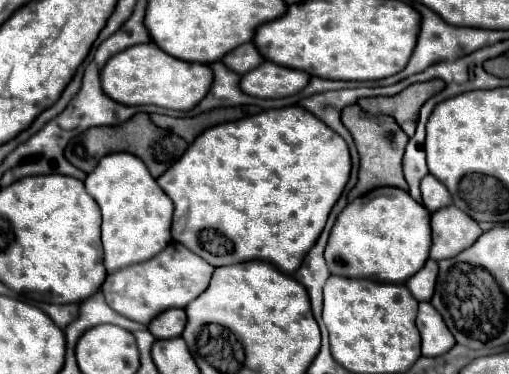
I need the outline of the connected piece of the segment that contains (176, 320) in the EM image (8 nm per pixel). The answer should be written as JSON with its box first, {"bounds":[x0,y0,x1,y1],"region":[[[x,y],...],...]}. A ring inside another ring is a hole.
{"bounds":[147,308,187,340],"region":[[[173,308],[173,310],[165,310],[157,318],[153,318],[153,322],[149,322],[147,328],[159,340],[161,338],[175,338],[175,336],[181,336],[185,322],[187,322],[185,310]]]}

